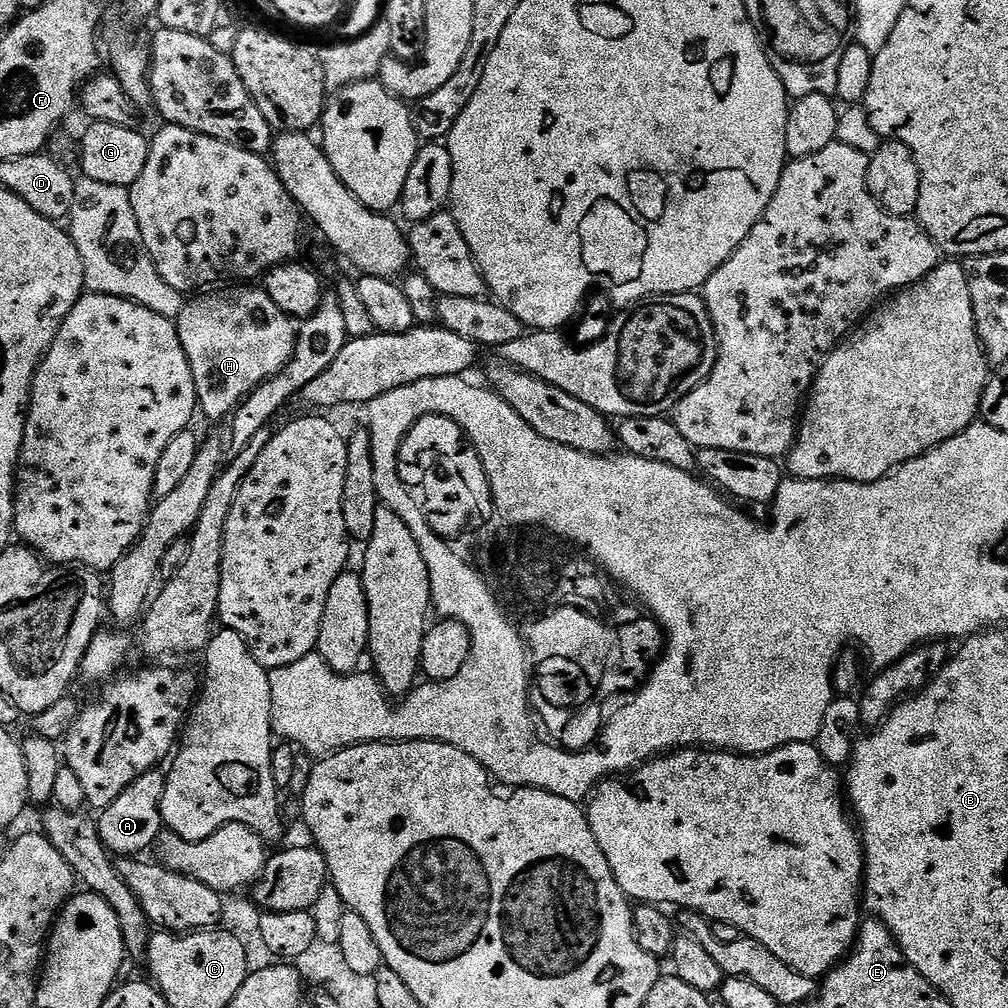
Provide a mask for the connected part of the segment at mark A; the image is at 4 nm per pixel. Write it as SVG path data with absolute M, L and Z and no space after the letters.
M160 770L142 774L130 787L122 790L122 794L118 794L110 807L99 813L100 837L109 853L120 858L136 858L144 854L156 839L156 843L161 839L164 819L160 813L160 803L165 779L165 773L160 773Z

